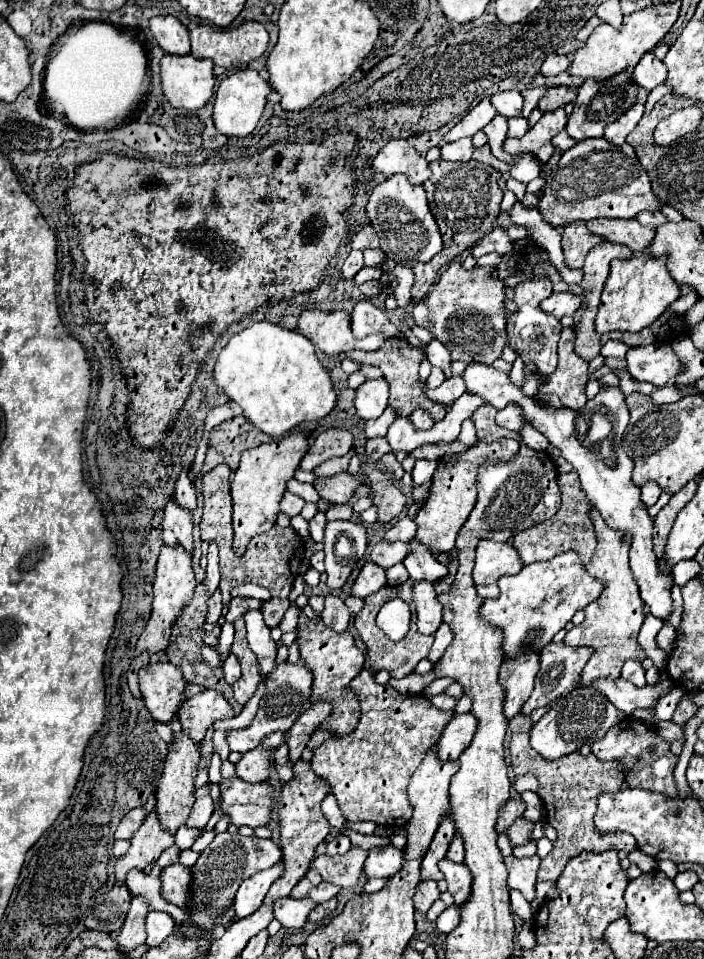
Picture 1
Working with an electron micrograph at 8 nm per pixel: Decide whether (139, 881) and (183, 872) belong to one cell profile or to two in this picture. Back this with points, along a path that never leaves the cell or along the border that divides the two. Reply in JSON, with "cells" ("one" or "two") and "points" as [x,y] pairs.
{"cells":"two","points":[[162,869],[162,872],[159,874],[159,896],[162,896],[163,900],[168,901],[168,903],[173,903],[185,910]]}

